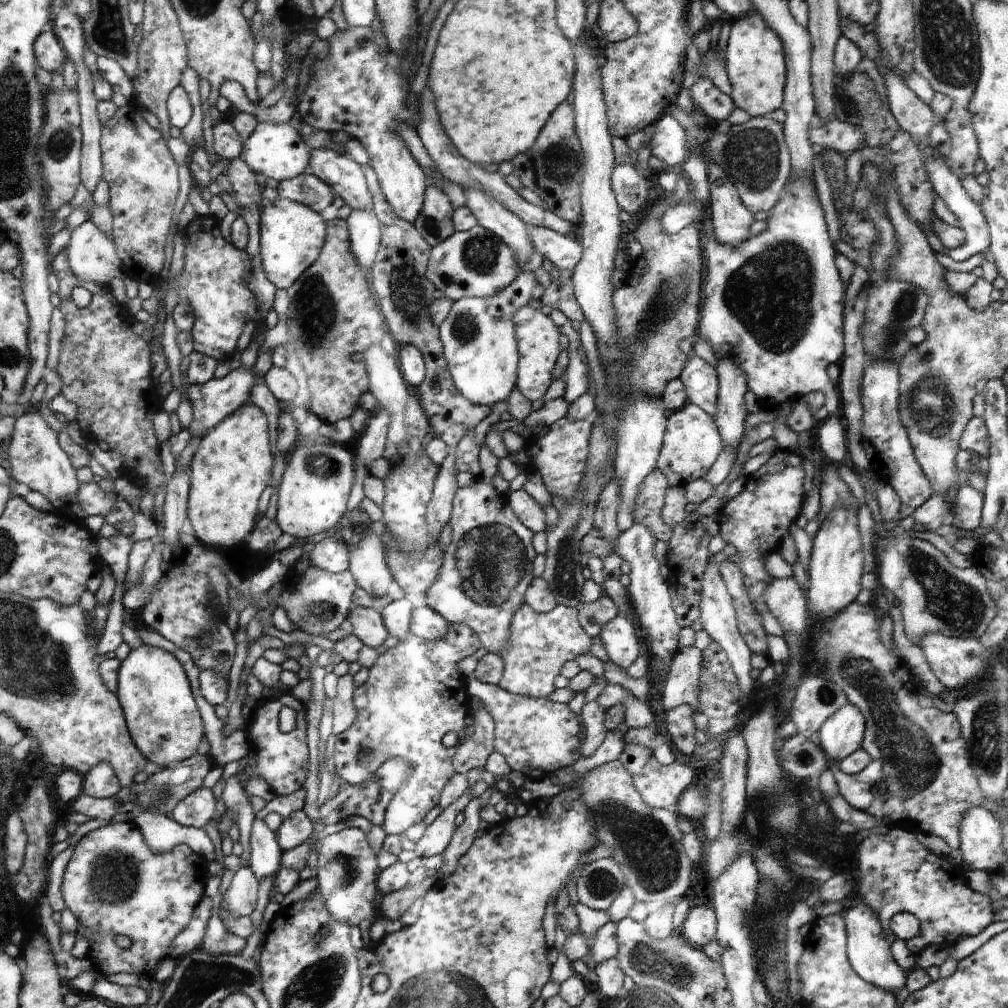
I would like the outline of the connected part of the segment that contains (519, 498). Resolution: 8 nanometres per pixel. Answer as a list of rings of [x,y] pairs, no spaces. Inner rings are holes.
[[[516,490],[509,492],[508,498],[512,511],[518,516],[520,522],[524,524],[532,533],[546,531],[546,514],[536,500],[528,495],[526,490]]]

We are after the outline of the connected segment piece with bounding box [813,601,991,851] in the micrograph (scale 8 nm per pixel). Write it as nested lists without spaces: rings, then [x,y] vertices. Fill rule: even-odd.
[[[852,602],[851,605],[846,606],[840,614],[836,614],[834,618],[822,622],[820,626],[813,624],[817,628],[816,644],[814,644],[814,656],[816,656],[816,662],[822,664],[822,668],[826,669],[828,673],[828,679],[835,684],[838,684],[842,688],[847,697],[847,702],[854,704],[860,708],[860,712],[864,714],[864,719],[867,720],[867,730],[866,737],[863,739],[863,745],[861,748],[871,757],[871,762],[858,774],[849,775],[837,766],[832,767],[832,774],[837,781],[838,793],[843,797],[843,799],[850,804],[854,809],[858,811],[866,812],[874,818],[886,818],[892,822],[893,827],[906,828],[909,830],[916,830],[917,832],[925,831],[930,835],[934,835],[942,838],[952,850],[957,850],[960,846],[960,820],[964,817],[964,814],[967,814],[969,809],[974,808],[974,806],[988,807],[990,804],[989,801],[984,800],[983,792],[980,790],[979,780],[976,778],[975,772],[972,770],[970,759],[968,758],[968,751],[966,742],[964,742],[963,734],[960,734],[960,724],[958,718],[953,713],[946,714],[941,710],[932,708],[922,708],[920,702],[918,702],[918,685],[914,686],[912,678],[910,678],[910,668],[900,660],[900,656],[896,656],[896,652],[888,650],[882,642],[880,642],[880,634],[878,634],[878,628],[880,628],[880,614],[878,610],[874,608],[874,604],[870,603],[868,605],[862,606],[858,602]]]

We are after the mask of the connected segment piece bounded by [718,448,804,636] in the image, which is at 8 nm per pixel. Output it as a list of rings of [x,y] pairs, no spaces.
[[[778,448],[771,453],[770,458],[757,471],[757,475],[748,477],[744,490],[726,503],[719,515],[726,520],[720,521],[718,536],[728,546],[734,546],[736,554],[742,557],[738,566],[742,572],[744,586],[748,590],[748,598],[754,602],[754,608],[760,614],[764,631],[772,636],[783,636],[783,634],[778,620],[766,606],[765,596],[774,580],[764,570],[764,558],[778,548],[788,526],[798,518],[802,506],[802,482],[804,482],[804,468],[798,452]]]

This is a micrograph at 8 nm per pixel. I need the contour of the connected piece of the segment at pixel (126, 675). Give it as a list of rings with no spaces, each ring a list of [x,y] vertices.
[[[148,644],[132,649],[120,670],[119,686],[117,695],[123,703],[132,737],[148,761],[170,768],[184,763],[188,758],[192,758],[192,754],[196,754],[198,744],[204,738],[202,718],[192,696],[192,682],[175,654]]]

